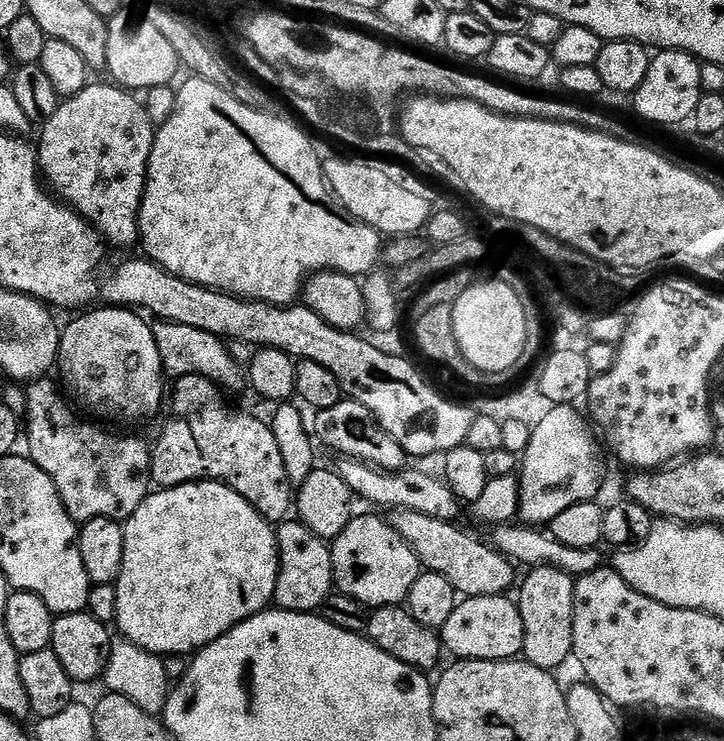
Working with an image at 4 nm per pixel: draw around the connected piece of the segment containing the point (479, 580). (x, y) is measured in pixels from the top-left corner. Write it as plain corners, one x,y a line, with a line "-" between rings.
405,508
391,509
386,519
416,551
421,565
429,572
445,576
450,586
454,586
454,590
461,597
502,596
511,593
511,588
513,591
518,580
513,561
497,552
491,543
484,541
483,544
478,537
463,532
458,526
459,523
442,518
430,518
430,514
418,514
418,510

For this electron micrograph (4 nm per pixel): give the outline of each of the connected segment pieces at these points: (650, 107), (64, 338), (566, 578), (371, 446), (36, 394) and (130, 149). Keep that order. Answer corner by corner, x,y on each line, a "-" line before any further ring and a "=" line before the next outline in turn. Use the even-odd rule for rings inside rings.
657,51
650,62
650,70
646,70
646,78
642,81
642,86
638,86
638,90
631,93
630,100
637,112
635,115
649,125
680,124
683,120
691,121
702,95
700,65
701,61
688,52
=
96,306
77,316
80,316
77,320
63,325
58,361
58,372
64,375
73,394
90,411
109,416
112,420
147,422
152,416
158,415
166,404
166,369
160,357
158,342
152,333
152,324
143,315
119,306
=
533,567
528,577
521,579
518,584
518,607
522,614
522,630
524,631
523,659
528,663
538,666
542,670
555,673
556,668
563,666
567,660
573,659
574,653
574,586
576,580
557,568
=
343,399
338,402
338,406
321,408
315,413
316,421
311,421
310,428
315,439
321,445
333,448
336,452
341,452
341,457
349,460
361,460
363,464
371,464
374,468
383,468
386,472
401,471
409,463
410,457
402,450
402,446
391,436
386,434
386,430
374,418
362,402
354,402
350,399
=
52,378
33,380
27,385
28,412
26,415
26,449
27,455
54,482
70,518
77,522
94,518
110,518
125,521
138,506
150,495
150,477
152,475
152,453
148,441
136,436
115,436
96,424
87,424
82,417
64,401
62,393
56,389
=
89,83
77,96
67,97
54,118
43,121
40,171
47,187
94,225
111,247
128,248
140,240
140,207
156,137
154,125
165,124
174,114
177,89
167,84
147,89
147,112
129,89
107,83

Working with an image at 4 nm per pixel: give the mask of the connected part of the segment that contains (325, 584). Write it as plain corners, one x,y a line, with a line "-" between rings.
289,518
276,528
276,541
280,546
280,573
276,583
277,609
285,612
315,613
334,592
334,562
329,541
318,538
314,530

